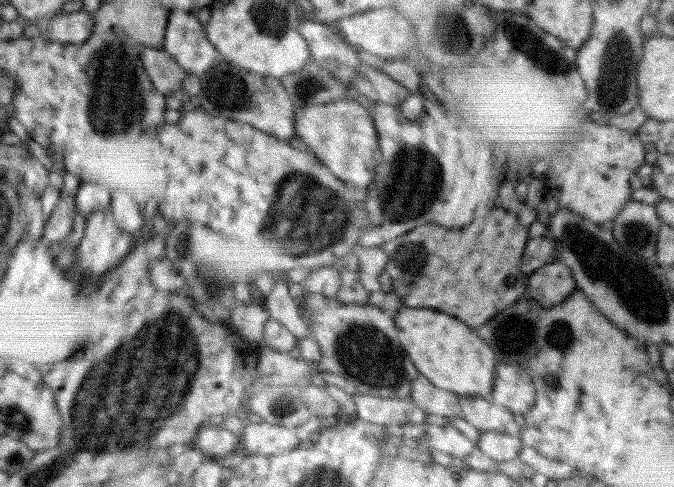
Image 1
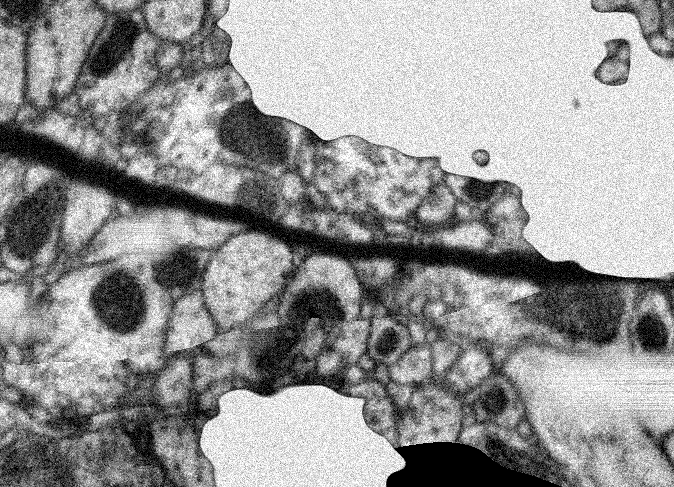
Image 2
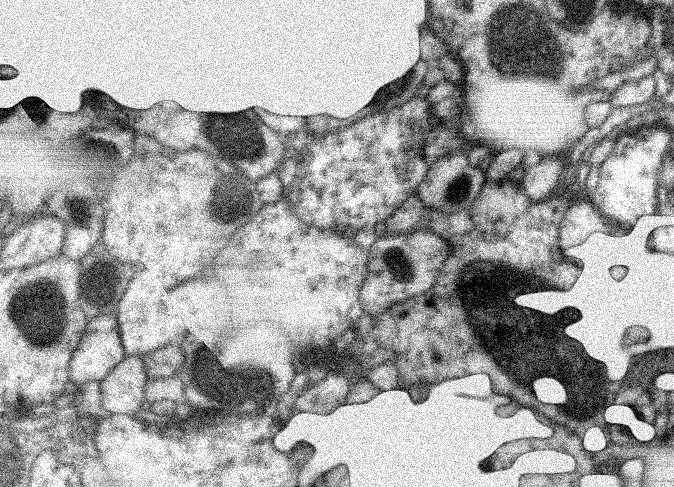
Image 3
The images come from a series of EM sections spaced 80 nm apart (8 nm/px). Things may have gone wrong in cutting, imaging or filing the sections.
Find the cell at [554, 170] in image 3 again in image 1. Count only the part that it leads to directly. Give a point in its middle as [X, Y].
[98, 241]

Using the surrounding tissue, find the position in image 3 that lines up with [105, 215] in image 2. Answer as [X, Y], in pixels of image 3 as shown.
[39, 209]

